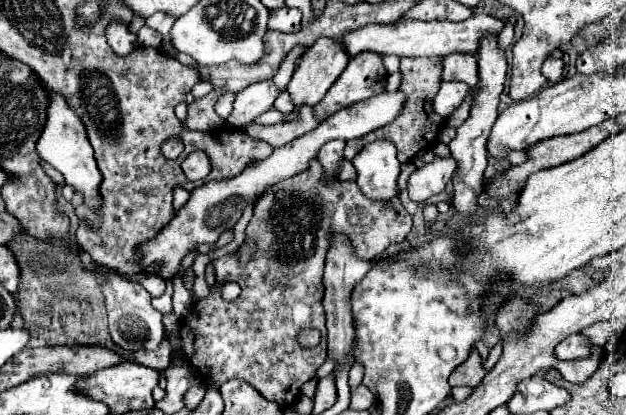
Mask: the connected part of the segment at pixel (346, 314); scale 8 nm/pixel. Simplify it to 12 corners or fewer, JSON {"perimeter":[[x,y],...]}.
{"perimeter":[[344,234],[324,264],[328,358],[350,362],[350,292],[370,270]]}

